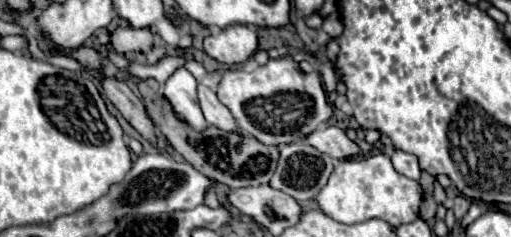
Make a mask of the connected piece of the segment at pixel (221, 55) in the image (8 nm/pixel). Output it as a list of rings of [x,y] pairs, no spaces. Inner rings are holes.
[[[229,26],[225,30],[213,30],[203,42],[205,52],[223,64],[243,64],[259,48],[257,32],[249,26]]]

